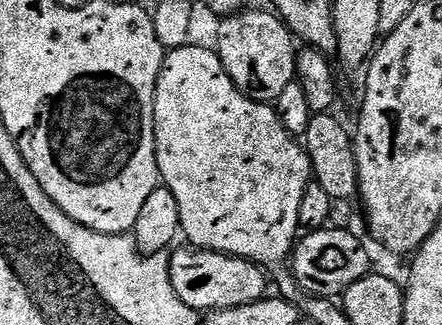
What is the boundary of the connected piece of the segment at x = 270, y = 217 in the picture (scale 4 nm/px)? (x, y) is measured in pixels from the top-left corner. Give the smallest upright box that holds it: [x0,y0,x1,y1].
[154,45,312,263]

